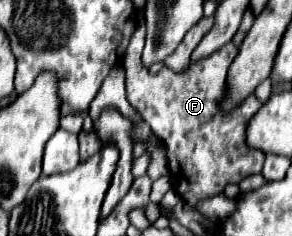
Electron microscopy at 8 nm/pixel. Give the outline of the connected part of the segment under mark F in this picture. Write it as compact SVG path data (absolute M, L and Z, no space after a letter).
M138 16L136 30L130 38L130 44L126 48L124 62L122 62L124 68L126 68L126 98L128 98L130 106L140 112L140 116L150 124L152 132L166 146L170 178L172 178L172 186L174 186L176 194L182 196L182 200L190 208L196 208L198 202L202 202L210 196L222 194L228 184L238 184L246 176L260 174L262 164L264 164L264 154L260 150L248 148L248 144L244 140L244 132L246 132L246 126L248 126L248 120L252 118L252 114L242 112L240 104L232 110L222 110L220 108L220 102L222 102L224 94L218 92L218 84L226 84L226 72L228 72L228 66L232 64L232 60L238 56L238 46L232 44L232 42L224 44L214 54L194 62L188 68L190 72L184 74L184 76L176 76L176 72L172 72L168 68L164 68L160 74L152 76L140 62L142 48L144 48L144 18Z

